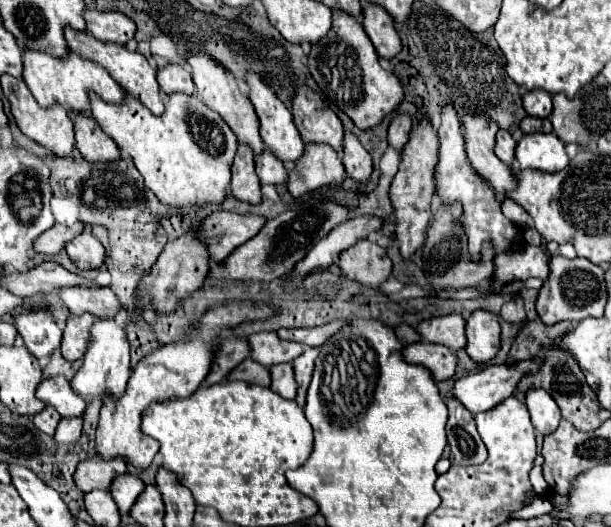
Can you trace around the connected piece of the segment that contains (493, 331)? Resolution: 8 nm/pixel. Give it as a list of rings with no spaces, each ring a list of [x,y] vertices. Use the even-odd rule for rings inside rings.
[[[477,309],[467,319],[467,355],[485,363],[491,361],[499,351],[499,321],[497,315],[485,309]]]

